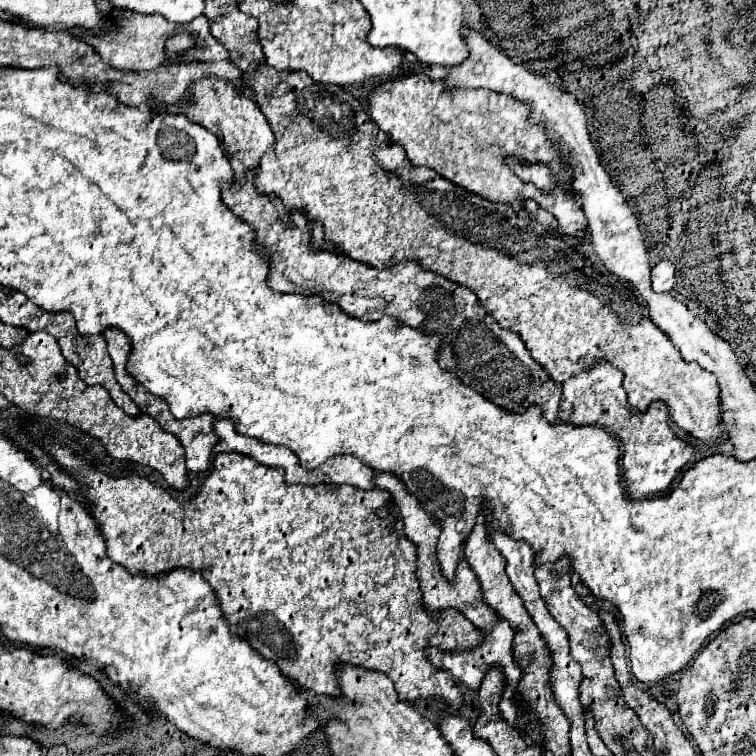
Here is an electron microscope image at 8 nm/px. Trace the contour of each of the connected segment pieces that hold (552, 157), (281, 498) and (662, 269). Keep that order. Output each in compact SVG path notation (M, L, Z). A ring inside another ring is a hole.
M416 74L399 75L393 79L386 81L375 89L371 95L371 119L385 131L389 133L393 143L399 143L405 147L407 159L413 165L423 165L429 169L435 169L441 177L465 187L467 191L473 191L489 201L499 201L499 203L511 203L517 215L525 215L523 213L523 199L533 199L537 201L543 209L547 209L549 213L553 213L559 221L559 235L575 235L581 237L585 227L587 227L587 219L583 215L583 211L579 209L579 205L573 201L571 195L565 193L565 187L571 187L571 175L559 169L559 161L557 161L557 151L553 147L549 147L547 137L543 127L531 127L527 121L529 115L529 105L515 101L507 95L497 95L493 91L487 89L457 89L447 93L441 81L433 81L425 75ZM505 155L519 155L525 161L543 161L551 167L551 171L557 175L559 179L559 187L555 191L551 191L549 195L541 193L535 185L531 183L523 183L519 177L515 177L515 173L511 173L507 169L507 165L503 163Z
M47 433L39 435L39 443L45 447L51 461L57 463L57 467L71 475L79 485L79 493L85 497L83 501L89 509L89 515L97 521L99 533L105 539L107 555L115 563L123 565L129 573L143 571L145 575L167 571L171 567L203 569L205 581L213 587L215 597L219 599L229 631L247 639L255 651L259 651L265 659L275 661L281 673L289 679L295 679L301 687L307 687L319 695L339 695L333 665L341 661L363 669L383 671L393 679L399 699L403 701L441 697L449 705L461 707L463 699L455 687L453 677L471 689L479 689L487 669L499 665L503 667L507 683L499 703L503 717L515 725L519 721L519 725L535 741L543 739L535 717L519 717L513 705L513 697L517 695L515 687L521 677L521 669L513 661L511 653L515 631L507 619L497 619L495 627L491 627L491 631L483 631L481 637L479 629L471 621L463 619L459 611L443 611L439 621L433 621L431 615L427 615L427 609L423 607L423 595L419 595L419 579L415 575L415 543L395 531L397 521L393 515L387 515L385 519L379 517L379 511L391 507L389 491L363 491L351 485L287 485L283 481L283 469L263 467L247 455L219 453L213 457L209 475L203 479L195 499L181 503L173 499L171 493L157 489L151 481L137 475L135 481L131 481L131 477L115 479L99 471L75 455L69 445L57 443Z
M663 259L651 271L651 283L657 293L669 293L675 287L675 263Z

